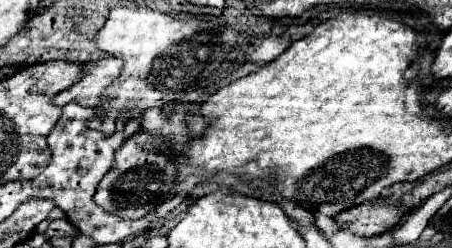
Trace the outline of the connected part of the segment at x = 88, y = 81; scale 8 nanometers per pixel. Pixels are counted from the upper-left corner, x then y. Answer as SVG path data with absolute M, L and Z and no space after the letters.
M107 57L107 59L99 59L93 63L85 63L83 65L85 75L69 89L61 91L53 103L63 107L69 101L77 101L83 103L85 107L95 107L103 101L103 91L111 85L113 79L119 77L121 69L123 69L123 59L119 57Z

